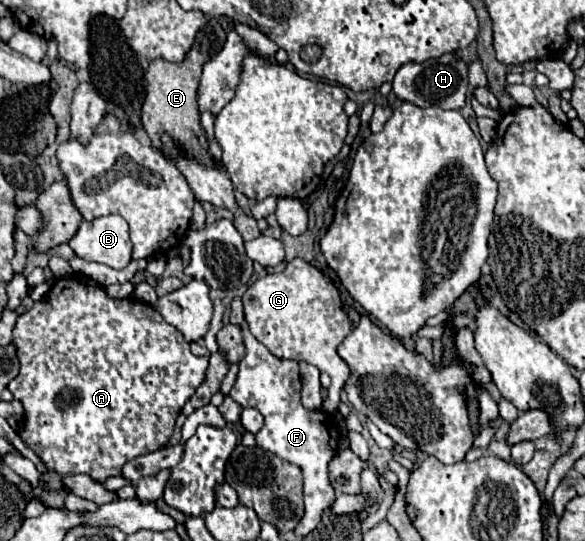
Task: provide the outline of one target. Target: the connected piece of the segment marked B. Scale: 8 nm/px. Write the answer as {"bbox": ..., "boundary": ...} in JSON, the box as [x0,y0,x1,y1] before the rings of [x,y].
{"bbox":[69,214,131,270],"boundary":[[[117,214],[83,220],[77,234],[69,240],[69,246],[79,258],[107,264],[115,270],[121,270],[131,262],[129,224]]]}

